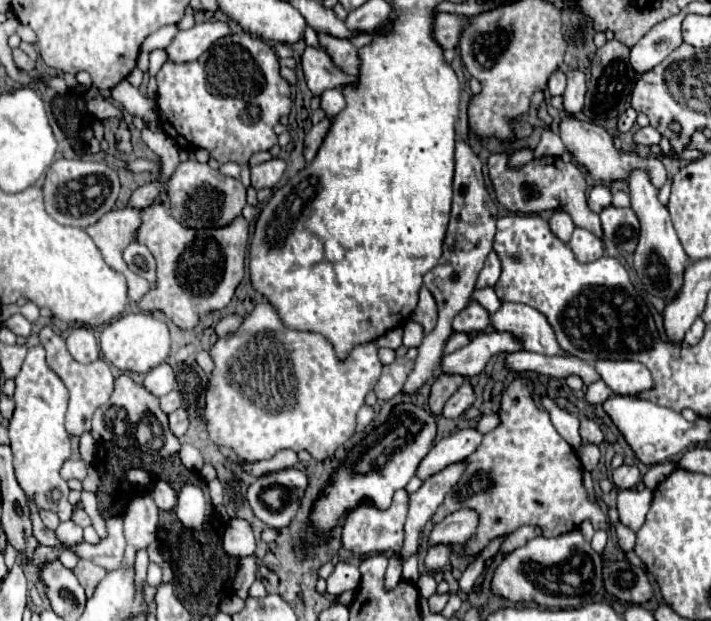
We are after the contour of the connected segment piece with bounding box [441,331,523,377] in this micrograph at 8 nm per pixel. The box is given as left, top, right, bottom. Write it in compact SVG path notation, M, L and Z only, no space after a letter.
M507 331L477 333L475 337L471 337L469 345L443 357L443 361L441 361L443 373L449 371L451 375L457 373L457 375L465 375L465 377L475 377L485 369L487 361L493 355L513 353L513 351L521 351L521 349L523 349L523 339L515 337Z

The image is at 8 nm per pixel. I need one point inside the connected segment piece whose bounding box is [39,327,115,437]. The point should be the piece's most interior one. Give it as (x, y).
(90, 385)

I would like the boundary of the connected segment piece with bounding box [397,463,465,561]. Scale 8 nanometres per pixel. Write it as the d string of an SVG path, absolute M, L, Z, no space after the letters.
M453 463L445 467L443 471L425 479L423 485L415 493L409 495L409 513L405 521L405 543L401 551L397 553L401 561L407 561L411 555L417 553L421 529L431 519L431 515L437 511L437 507L443 503L451 487L457 483L463 469L465 469L463 463Z

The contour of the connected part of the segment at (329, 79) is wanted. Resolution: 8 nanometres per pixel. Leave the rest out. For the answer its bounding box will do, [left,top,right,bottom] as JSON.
[301,47,355,95]

